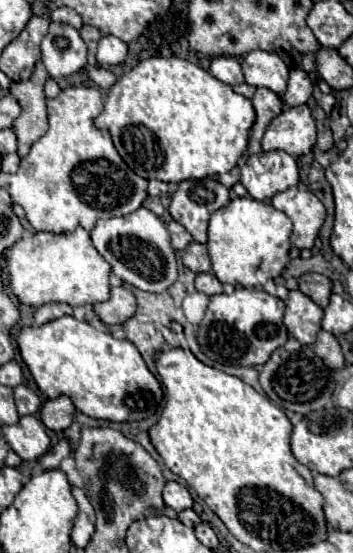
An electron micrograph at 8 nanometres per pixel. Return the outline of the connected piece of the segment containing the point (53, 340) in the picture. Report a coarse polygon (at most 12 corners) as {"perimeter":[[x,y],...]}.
{"perimeter":[[74,316],[22,326],[46,398],[110,422],[152,416],[162,388],[136,346]]}

